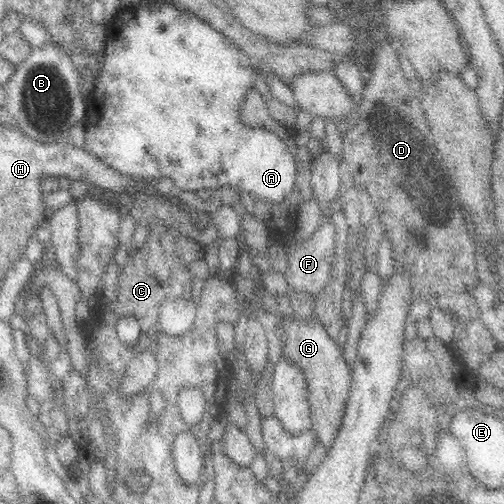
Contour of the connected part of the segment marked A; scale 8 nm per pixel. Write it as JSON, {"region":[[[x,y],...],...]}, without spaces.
{"region":[[[170,1],[157,7],[122,7],[116,18],[114,36],[108,38],[105,44],[106,61],[100,71],[101,77],[96,79],[93,92],[100,94],[100,108],[90,106],[88,120],[84,120],[85,142],[83,149],[100,159],[108,168],[119,172],[123,176],[130,176],[139,179],[154,179],[158,182],[160,178],[172,178],[175,190],[193,192],[196,194],[212,192],[223,186],[230,186],[238,191],[245,192],[254,197],[258,202],[274,205],[282,204],[288,200],[288,196],[294,190],[296,184],[296,163],[295,158],[285,141],[274,131],[249,127],[239,119],[237,108],[244,100],[245,94],[252,89],[253,66],[250,65],[248,56],[234,47],[234,44],[225,36],[216,32],[210,25],[202,22],[199,18],[190,13],[184,13],[174,7]]]}

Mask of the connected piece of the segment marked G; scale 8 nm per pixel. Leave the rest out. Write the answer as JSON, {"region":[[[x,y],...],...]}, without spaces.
{"region":[[[282,316],[277,322],[280,340],[280,350],[286,360],[289,360],[304,376],[308,388],[309,404],[311,407],[311,420],[316,438],[327,448],[330,448],[332,440],[335,440],[336,432],[342,424],[344,408],[348,402],[350,382],[352,382],[352,370],[346,366],[342,358],[342,349],[334,343],[334,339],[328,336],[324,327],[315,317],[299,319]]]}

